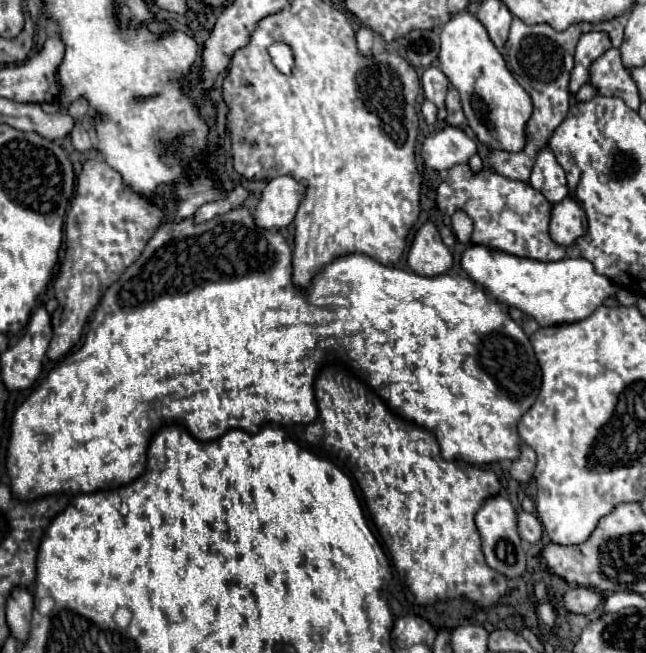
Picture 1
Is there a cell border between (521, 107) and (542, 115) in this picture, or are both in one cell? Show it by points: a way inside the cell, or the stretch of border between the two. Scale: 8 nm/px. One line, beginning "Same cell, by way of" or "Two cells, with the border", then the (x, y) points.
Two cells, with the border (523, 150), (527, 143), (527, 124), (533, 115), (533, 101), (531, 100), (531, 95), (515, 80), (513, 73), (509, 70)

